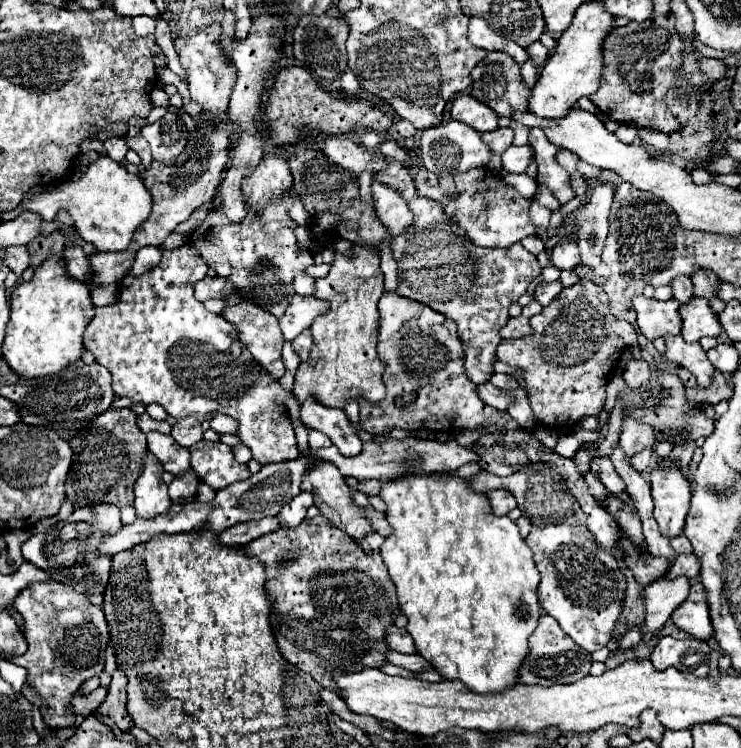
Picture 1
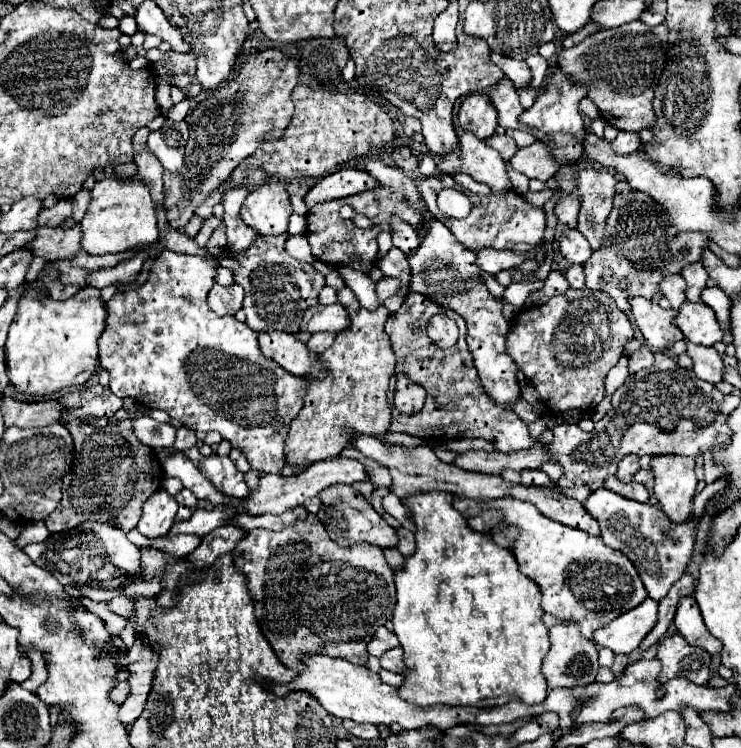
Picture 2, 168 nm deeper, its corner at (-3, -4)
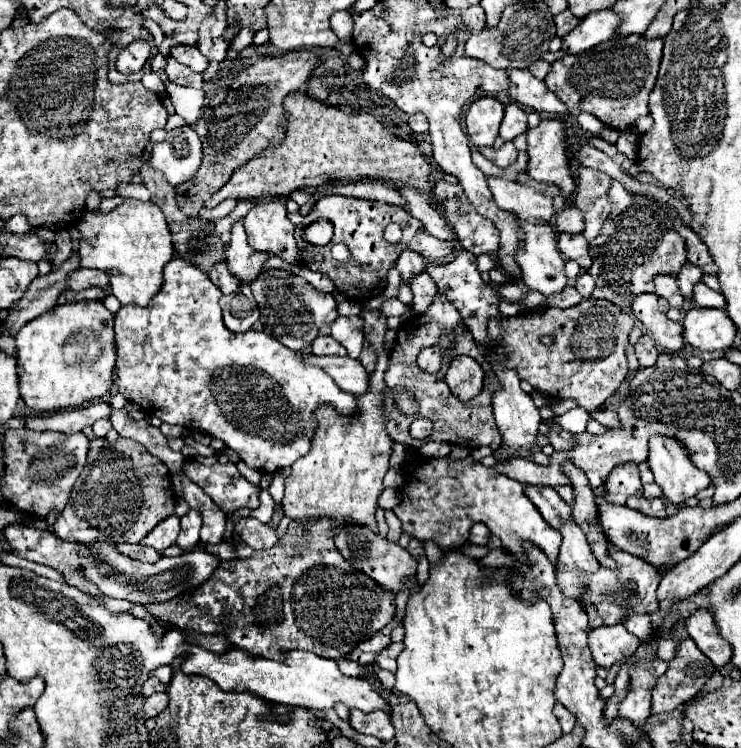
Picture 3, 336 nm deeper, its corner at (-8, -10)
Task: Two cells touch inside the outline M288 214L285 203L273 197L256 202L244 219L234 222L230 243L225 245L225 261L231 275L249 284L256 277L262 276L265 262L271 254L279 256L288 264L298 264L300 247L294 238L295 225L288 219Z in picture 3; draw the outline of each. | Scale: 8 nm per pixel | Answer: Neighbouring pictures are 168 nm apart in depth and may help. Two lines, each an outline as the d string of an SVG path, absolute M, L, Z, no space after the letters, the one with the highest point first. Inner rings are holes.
M273 197L256 202L243 223L251 248L296 265L300 247L294 238L295 225L288 214L285 203Z
M243 219L232 225L231 239L225 245L225 261L231 275L237 280L249 284L256 277L262 276L269 253L255 251L248 243Z

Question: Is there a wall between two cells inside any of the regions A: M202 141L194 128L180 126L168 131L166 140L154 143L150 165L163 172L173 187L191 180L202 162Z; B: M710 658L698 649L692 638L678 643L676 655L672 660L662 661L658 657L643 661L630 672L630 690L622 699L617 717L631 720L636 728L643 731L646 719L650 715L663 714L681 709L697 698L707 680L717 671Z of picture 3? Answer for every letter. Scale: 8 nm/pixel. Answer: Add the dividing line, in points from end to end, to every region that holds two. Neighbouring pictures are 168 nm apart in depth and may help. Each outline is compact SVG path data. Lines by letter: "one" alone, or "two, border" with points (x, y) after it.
A: one
B: two, border (668, 661), (667, 667), (655, 680), (651, 689), (650, 714)

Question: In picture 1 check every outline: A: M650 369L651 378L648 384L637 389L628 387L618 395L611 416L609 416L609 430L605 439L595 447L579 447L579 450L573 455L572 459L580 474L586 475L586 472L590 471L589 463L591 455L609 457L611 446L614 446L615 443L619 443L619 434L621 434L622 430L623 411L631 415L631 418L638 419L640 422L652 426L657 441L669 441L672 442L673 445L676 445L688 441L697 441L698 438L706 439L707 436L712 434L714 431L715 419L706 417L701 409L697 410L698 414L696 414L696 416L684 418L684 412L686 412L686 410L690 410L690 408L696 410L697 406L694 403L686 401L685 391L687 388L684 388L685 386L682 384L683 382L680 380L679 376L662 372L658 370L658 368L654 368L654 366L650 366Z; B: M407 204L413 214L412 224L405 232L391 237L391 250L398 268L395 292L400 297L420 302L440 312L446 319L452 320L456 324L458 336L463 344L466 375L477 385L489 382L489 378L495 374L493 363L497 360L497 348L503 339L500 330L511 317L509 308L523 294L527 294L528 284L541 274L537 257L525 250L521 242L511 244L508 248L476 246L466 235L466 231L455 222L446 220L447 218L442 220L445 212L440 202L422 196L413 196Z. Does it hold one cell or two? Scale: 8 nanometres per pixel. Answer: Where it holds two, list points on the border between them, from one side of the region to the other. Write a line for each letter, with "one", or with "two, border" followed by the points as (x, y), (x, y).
A: one
B: one

